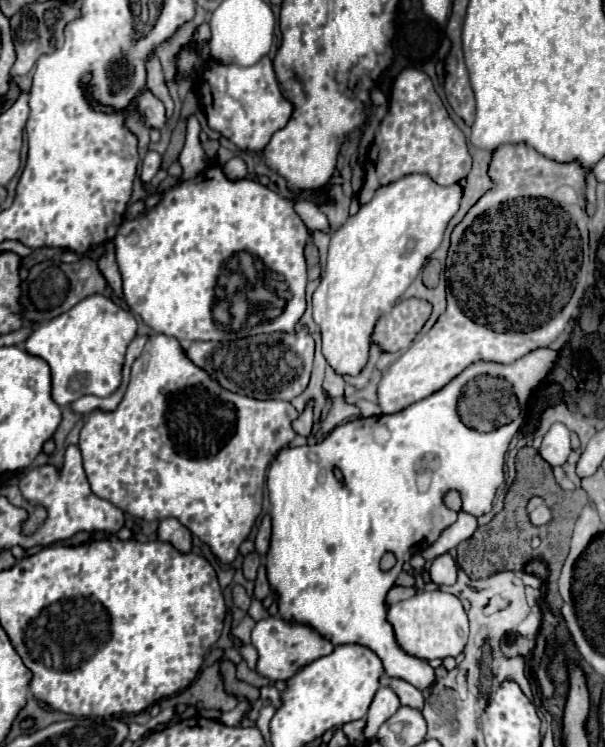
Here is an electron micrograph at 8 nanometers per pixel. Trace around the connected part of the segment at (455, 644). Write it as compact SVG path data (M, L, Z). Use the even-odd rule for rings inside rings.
M418 591L414 597L400 601L400 603L394 603L388 609L388 621L394 627L394 635L396 635L398 645L408 655L414 655L414 657L420 657L426 661L444 659L448 655L456 657L464 649L466 639L468 639L468 617L466 617L466 611L464 611L460 599L450 595L450 593L444 593L444 591Z

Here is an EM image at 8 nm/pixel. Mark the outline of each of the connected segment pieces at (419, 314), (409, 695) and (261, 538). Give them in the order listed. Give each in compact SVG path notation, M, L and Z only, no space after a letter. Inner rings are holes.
M404 299L392 307L376 325L372 341L384 351L404 351L410 347L424 321L428 319L432 307L422 299Z
M384 675L384 677L380 677L380 685L382 685L382 687L390 687L390 689L400 697L400 703L402 703L402 705L422 709L422 701L424 701L422 693L420 693L414 685L410 685L408 681L398 679L398 677L388 677L388 675Z
M264 515L260 527L258 527L258 533L256 533L256 551L264 557L266 551L268 551L268 543L270 543L270 515Z

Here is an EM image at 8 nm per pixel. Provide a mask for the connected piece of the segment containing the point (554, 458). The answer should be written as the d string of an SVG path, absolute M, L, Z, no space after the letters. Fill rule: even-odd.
M554 423L552 429L546 433L542 447L540 447L540 455L552 465L564 465L568 455L570 455L570 431L562 425L562 423Z

